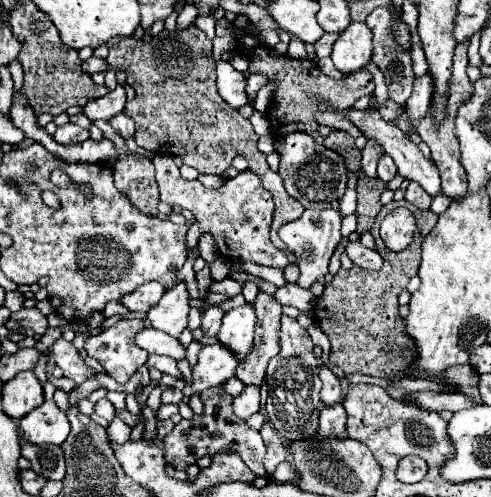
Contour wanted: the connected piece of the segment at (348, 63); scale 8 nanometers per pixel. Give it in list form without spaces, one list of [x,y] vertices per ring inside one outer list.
[[[352,22],[334,42],[330,58],[342,74],[358,72],[372,58],[370,28],[364,22]]]

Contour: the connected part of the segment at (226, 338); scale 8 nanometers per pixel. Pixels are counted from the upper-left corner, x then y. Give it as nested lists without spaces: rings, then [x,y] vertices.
[[[242,304],[238,308],[232,308],[228,314],[224,314],[222,328],[218,332],[218,342],[226,346],[238,358],[238,362],[244,362],[252,348],[254,326],[256,314],[252,306]]]

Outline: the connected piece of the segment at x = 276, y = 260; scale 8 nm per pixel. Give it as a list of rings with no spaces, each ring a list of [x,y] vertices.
[[[156,154],[154,158],[156,166],[156,180],[160,186],[160,200],[170,206],[186,208],[194,214],[196,222],[200,224],[202,234],[212,234],[218,252],[224,258],[242,258],[250,260],[260,266],[272,266],[278,270],[284,270],[288,264],[288,258],[282,250],[278,250],[270,242],[270,224],[272,224],[272,196],[262,188],[262,182],[254,172],[246,170],[240,172],[236,178],[226,180],[220,188],[204,188],[198,180],[184,180],[180,176],[178,166],[174,164],[172,156],[168,154]]]

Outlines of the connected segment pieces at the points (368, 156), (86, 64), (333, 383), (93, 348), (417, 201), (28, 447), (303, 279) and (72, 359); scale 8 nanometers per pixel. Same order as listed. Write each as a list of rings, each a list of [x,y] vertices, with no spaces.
[[[368,138],[366,146],[362,148],[362,170],[366,172],[366,176],[370,176],[370,178],[376,176],[376,164],[380,160],[380,154],[384,154],[384,150],[380,148],[378,140]]]
[[[92,56],[92,58],[88,58],[88,60],[82,62],[82,70],[88,72],[88,74],[94,74],[94,72],[106,72],[106,70],[108,70],[108,62],[106,62],[104,58]]]
[[[326,366],[320,368],[320,380],[322,380],[322,390],[320,390],[320,400],[324,406],[334,406],[340,402],[340,380],[336,378],[334,372],[330,372]]]
[[[139,319],[120,320],[112,328],[90,336],[84,344],[88,356],[96,358],[120,384],[126,384],[148,360],[148,352],[134,344],[134,332],[144,328],[142,323]]]
[[[414,182],[408,184],[404,198],[406,198],[406,202],[414,204],[420,210],[428,210],[430,202],[432,202],[432,196],[426,196],[426,190],[420,184],[414,184]]]
[[[20,438],[20,448],[22,448],[22,456],[30,460],[32,470],[36,474],[42,474],[46,480],[62,480],[66,466],[64,466],[64,456],[60,446],[54,446],[54,444],[38,446]]]
[[[306,210],[298,220],[284,224],[278,230],[280,240],[294,252],[294,256],[298,258],[298,268],[300,268],[300,278],[298,278],[298,286],[310,290],[310,286],[314,282],[318,282],[318,278],[324,278],[328,272],[328,262],[332,252],[336,250],[338,242],[340,242],[340,226],[342,226],[342,216],[338,210]]]
[[[58,338],[54,344],[52,344],[52,354],[56,358],[56,364],[58,368],[62,368],[64,376],[74,380],[76,384],[82,384],[84,380],[88,378],[94,378],[98,372],[94,368],[88,368],[84,364],[84,360],[80,358],[76,346],[64,338]]]

